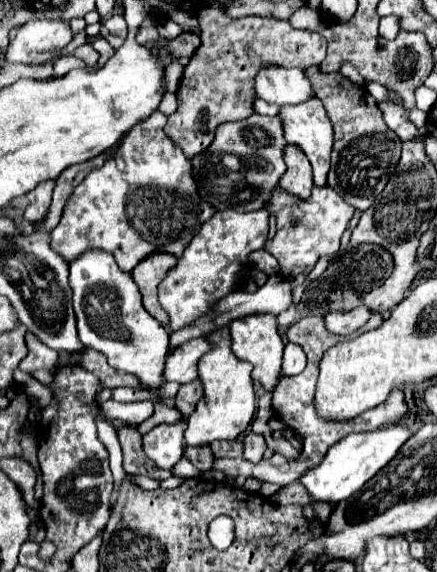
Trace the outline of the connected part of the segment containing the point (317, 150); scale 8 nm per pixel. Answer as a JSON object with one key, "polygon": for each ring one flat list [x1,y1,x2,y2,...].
{"polygon":[[315,97,309,99,301,105,287,105,281,107,279,117,283,119,283,129,285,129,285,139,291,145,297,145,299,149,303,149,303,153,307,155,307,159,313,165,313,177,315,177,315,185,323,187,327,183,327,173,329,173,329,159,331,159,331,151,333,151,333,125,323,109,323,103]]}

